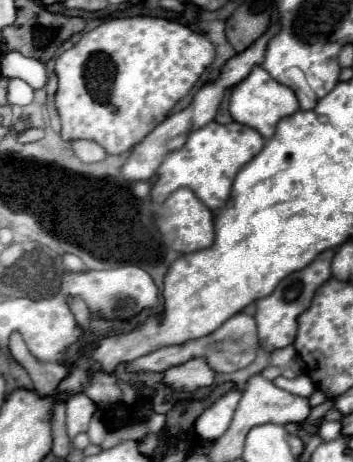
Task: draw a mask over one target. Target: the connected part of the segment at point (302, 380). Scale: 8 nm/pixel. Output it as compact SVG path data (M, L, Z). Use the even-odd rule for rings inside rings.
M299 375L295 379L285 379L285 377L277 377L273 379L273 383L293 395L301 395L301 397L309 397L313 391L315 391L315 385L311 383L311 379L307 375Z

